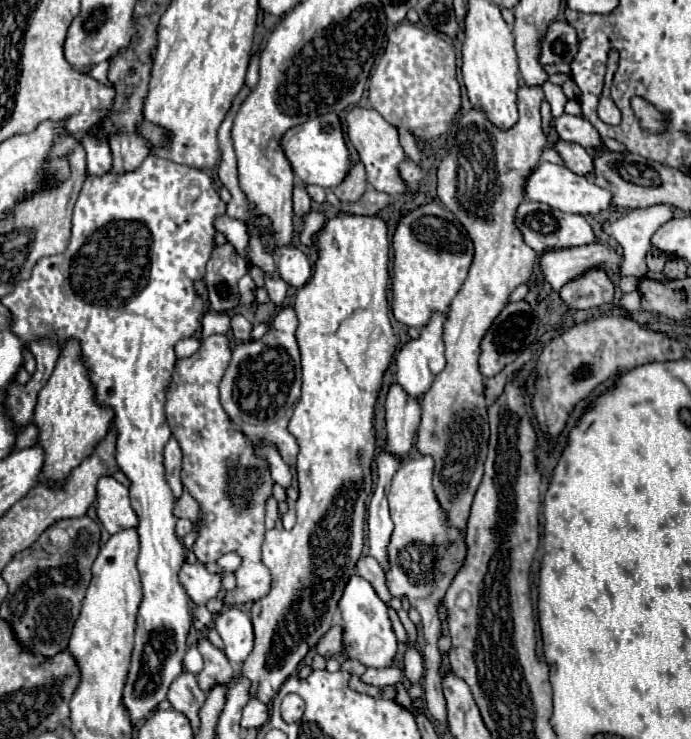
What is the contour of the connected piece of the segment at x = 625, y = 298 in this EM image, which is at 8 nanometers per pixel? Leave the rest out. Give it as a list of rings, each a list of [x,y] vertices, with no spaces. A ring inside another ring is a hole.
[[[629,292],[629,294],[623,294],[621,296],[621,300],[619,300],[619,306],[623,308],[623,310],[631,310],[631,312],[637,312],[639,308],[641,308],[641,298],[639,298],[639,294],[637,292]]]

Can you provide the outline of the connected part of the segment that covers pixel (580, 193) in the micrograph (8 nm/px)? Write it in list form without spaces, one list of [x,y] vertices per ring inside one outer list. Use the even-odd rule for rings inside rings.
[[[541,162],[537,166],[537,170],[529,176],[527,198],[535,200],[535,202],[549,204],[549,206],[563,210],[563,212],[573,212],[573,214],[581,214],[581,216],[597,216],[599,212],[607,212],[611,208],[613,194],[605,188],[599,188],[589,178],[571,172],[567,166]]]

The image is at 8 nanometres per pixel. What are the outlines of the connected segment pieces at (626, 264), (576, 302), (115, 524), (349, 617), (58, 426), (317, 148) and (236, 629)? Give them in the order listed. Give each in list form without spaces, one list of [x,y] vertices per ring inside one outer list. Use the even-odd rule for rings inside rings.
[[[651,206],[627,210],[621,218],[609,218],[603,222],[603,230],[615,238],[623,248],[621,276],[643,278],[647,274],[645,254],[651,246],[653,232],[673,218],[671,206]]]
[[[591,270],[577,278],[577,282],[563,286],[559,296],[567,310],[591,310],[613,300],[613,284],[601,270]]]
[[[101,478],[97,486],[97,516],[109,534],[137,528],[137,514],[129,500],[129,490],[115,478]]]
[[[353,576],[345,586],[339,610],[345,628],[345,656],[355,658],[365,666],[375,666],[375,668],[389,666],[397,652],[397,638],[393,634],[393,628],[389,626],[389,614],[385,610],[385,604],[381,602],[381,598],[377,598],[373,586],[369,586],[365,578]]]
[[[69,340],[61,350],[55,370],[47,386],[39,392],[35,406],[35,424],[39,428],[39,446],[45,446],[45,466],[43,476],[55,482],[63,482],[73,468],[77,468],[105,438],[113,420],[113,410],[101,406],[95,398],[95,388],[89,380],[87,368],[83,364],[81,346],[77,340]]]
[[[327,112],[305,124],[293,126],[291,130],[285,132],[285,138],[281,140],[281,144],[293,166],[295,176],[305,184],[313,184],[313,186],[321,186],[321,188],[335,188],[349,174],[351,158],[349,158],[349,150],[347,150],[345,138],[343,138],[341,120],[335,112]]]
[[[223,608],[215,616],[215,628],[225,642],[225,654],[231,664],[243,662],[253,650],[251,618],[239,608]]]

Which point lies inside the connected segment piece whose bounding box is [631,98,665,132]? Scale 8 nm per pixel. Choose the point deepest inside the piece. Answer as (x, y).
(649, 117)

